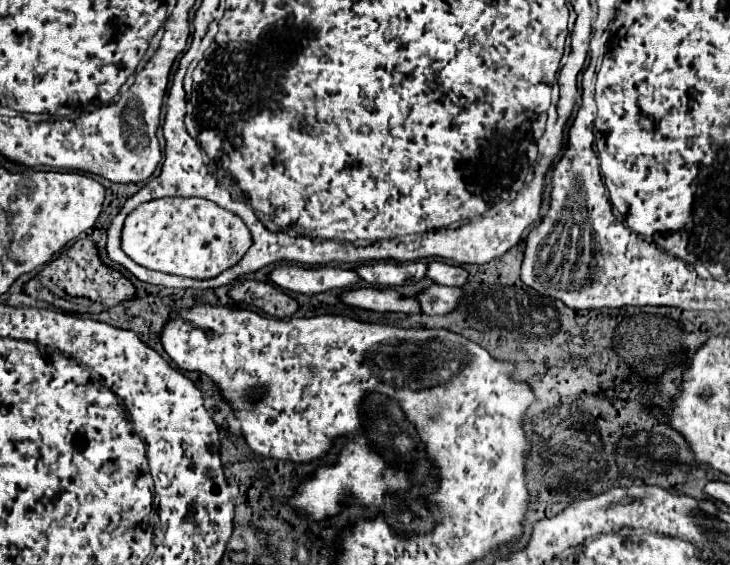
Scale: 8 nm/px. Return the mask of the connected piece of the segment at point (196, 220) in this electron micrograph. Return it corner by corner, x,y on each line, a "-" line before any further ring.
157,198
127,214
121,232
121,250
139,266
187,278
213,278
235,266
253,244
245,222
205,198

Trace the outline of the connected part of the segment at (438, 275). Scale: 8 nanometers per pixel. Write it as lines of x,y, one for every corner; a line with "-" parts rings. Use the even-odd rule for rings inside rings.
429,262
427,278
443,286
463,286
463,280
467,280
467,272
463,272
463,268
459,266
451,266
445,262

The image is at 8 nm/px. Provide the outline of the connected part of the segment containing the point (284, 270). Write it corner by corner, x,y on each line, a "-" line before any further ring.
297,264
277,266
271,270
267,278
283,290
301,294
319,294
331,288
349,288
359,280
359,276
347,268
333,268
333,266
305,268

